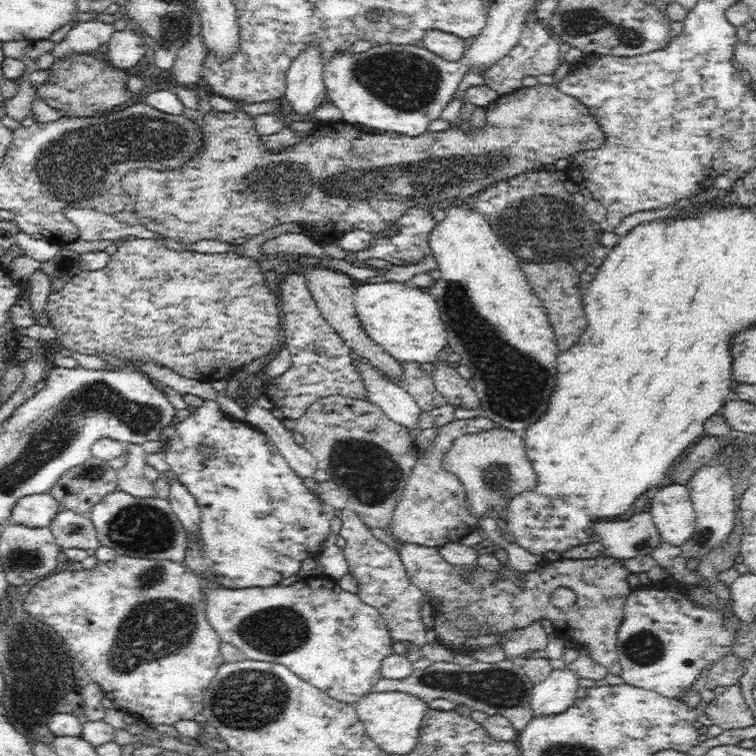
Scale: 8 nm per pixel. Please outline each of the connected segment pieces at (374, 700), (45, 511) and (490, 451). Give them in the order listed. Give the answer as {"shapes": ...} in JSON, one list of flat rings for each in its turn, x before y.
{"shapes":[[[370,691,355,704,357,715,365,726,366,734,388,754,407,755,416,748,426,701,402,691]],[[48,493,22,496,11,510,9,519,12,524,23,524,30,528,48,527,58,514,59,502]],[[504,427,459,436,444,454,442,468,458,477,467,496,469,511,478,519,487,516,492,508,507,513,514,496,532,490,538,481,523,439]]]}

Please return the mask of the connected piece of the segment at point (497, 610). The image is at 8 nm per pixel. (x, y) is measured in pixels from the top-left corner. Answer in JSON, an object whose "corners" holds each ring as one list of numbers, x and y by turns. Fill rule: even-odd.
{"corners":[[402,543,399,555,406,574,410,577,410,582,423,592,427,605,433,610,433,629,438,633,437,643,452,652,467,654,471,650,501,644,502,638,508,632,524,628,535,620,546,618,558,626,559,631,566,638,581,646,585,645,594,661,605,666,610,674,620,675,622,672,616,652,617,630,624,618,626,599,633,589,628,583,628,575,631,572,617,558,601,554,588,559,544,560,540,562,537,570,523,575,518,575,518,572,512,570,507,562,496,571,486,571,478,566,468,571,467,579,464,579,462,569,444,560,444,557,440,555,439,547],[560,586,571,588,577,596,577,601,571,609,558,609,550,603,550,594]]}

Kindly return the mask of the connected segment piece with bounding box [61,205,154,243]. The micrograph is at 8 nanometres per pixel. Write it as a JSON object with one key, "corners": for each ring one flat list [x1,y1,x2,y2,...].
{"corners":[[66,205,61,211,78,228,79,238,82,240,104,239,118,243,130,235,138,238,154,238,154,236,150,236,154,232,148,230,144,225,140,223,128,225,117,220,114,214,100,212,94,208]]}

